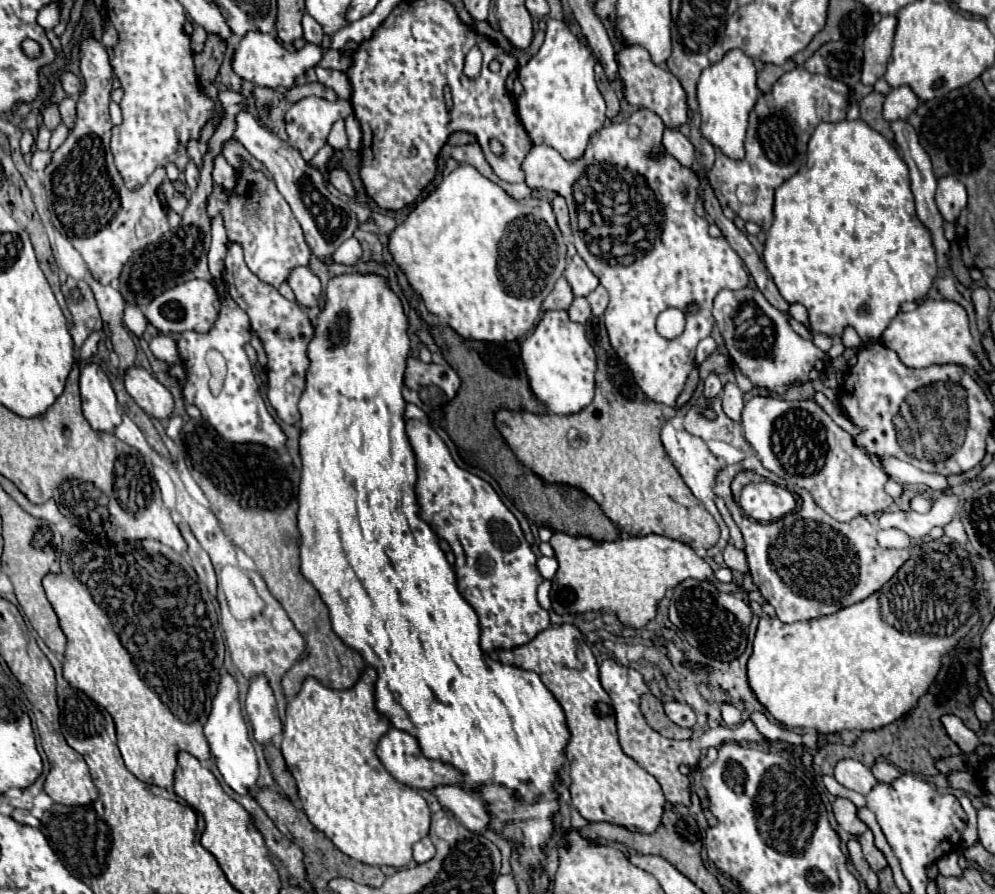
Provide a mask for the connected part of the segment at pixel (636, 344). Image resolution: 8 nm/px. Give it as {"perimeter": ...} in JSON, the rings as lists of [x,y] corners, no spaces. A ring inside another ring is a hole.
{"perimeter":[[[643,108],[635,112],[635,126],[639,128],[637,138],[629,134],[627,122],[603,126],[589,138],[585,154],[577,160],[559,158],[559,152],[545,144],[533,146],[523,160],[523,170],[527,176],[525,182],[531,190],[545,188],[561,194],[567,200],[573,244],[577,254],[587,262],[589,270],[599,278],[611,296],[603,320],[611,346],[629,366],[635,384],[649,400],[675,406],[675,400],[681,394],[691,368],[695,366],[695,346],[713,330],[715,318],[711,308],[715,294],[723,288],[745,288],[749,282],[749,272],[743,270],[741,256],[729,246],[729,242],[725,242],[725,236],[711,238],[707,232],[707,220],[695,214],[697,178],[693,176],[691,168],[683,168],[671,154],[665,152],[661,142],[665,124],[661,118]],[[689,306],[695,306],[697,310],[691,312]],[[667,308],[679,308],[685,312],[685,330],[675,340],[663,340],[655,330],[657,316]]]}

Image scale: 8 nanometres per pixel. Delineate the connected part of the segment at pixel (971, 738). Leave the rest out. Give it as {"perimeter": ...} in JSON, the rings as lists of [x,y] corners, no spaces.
{"perimeter":[[[947,714],[947,716],[941,718],[941,722],[943,722],[943,726],[947,728],[949,738],[959,746],[959,750],[961,750],[963,754],[971,754],[971,752],[975,750],[975,746],[979,744],[975,732],[969,730],[957,716]]]}

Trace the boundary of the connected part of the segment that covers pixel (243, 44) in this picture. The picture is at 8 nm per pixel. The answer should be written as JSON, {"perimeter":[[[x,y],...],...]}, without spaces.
{"perimeter":[[[249,32],[245,34],[237,44],[235,44],[235,54],[233,54],[233,70],[247,82],[259,86],[259,88],[291,88],[295,86],[295,80],[303,76],[309,68],[317,66],[317,62],[323,56],[323,48],[315,44],[305,44],[301,50],[289,52],[285,50],[279,40],[273,34],[263,34],[263,32]]]}

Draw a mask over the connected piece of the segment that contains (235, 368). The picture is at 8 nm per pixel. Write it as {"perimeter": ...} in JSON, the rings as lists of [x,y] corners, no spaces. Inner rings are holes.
{"perimeter":[[[222,278],[216,280],[216,291],[220,294],[221,290],[224,290],[226,295],[221,298],[219,320],[215,322],[215,326],[207,334],[183,332],[177,340],[179,358],[181,358],[183,368],[187,372],[187,380],[185,380],[185,386],[183,386],[185,402],[197,406],[201,410],[201,416],[205,418],[205,422],[209,422],[209,426],[213,426],[217,430],[217,434],[221,434],[227,442],[237,442],[237,444],[257,442],[261,446],[269,446],[269,450],[281,452],[285,448],[287,436],[283,434],[279,424],[269,414],[269,410],[267,410],[267,406],[265,406],[265,402],[259,394],[259,384],[255,382],[251,362],[249,362],[249,358],[245,354],[245,348],[243,348],[251,338],[249,318],[247,318],[243,309],[231,300],[225,286],[222,288]],[[211,348],[219,350],[227,360],[227,378],[225,378],[223,390],[217,396],[213,396],[209,392],[209,368],[207,368],[207,362],[205,362],[205,354]]]}

